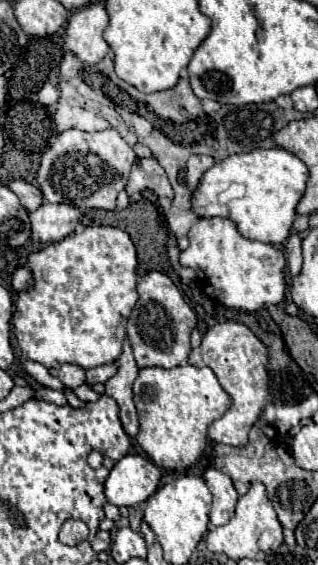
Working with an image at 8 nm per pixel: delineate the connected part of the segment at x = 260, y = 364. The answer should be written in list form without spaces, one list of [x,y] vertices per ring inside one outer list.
[[[223,322],[203,336],[201,356],[205,364],[215,372],[219,384],[231,398],[229,410],[215,422],[211,422],[207,436],[215,442],[223,442],[229,446],[245,446],[247,432],[257,422],[263,406],[269,402],[269,386],[267,386],[267,348],[257,340],[257,336],[239,322]]]

